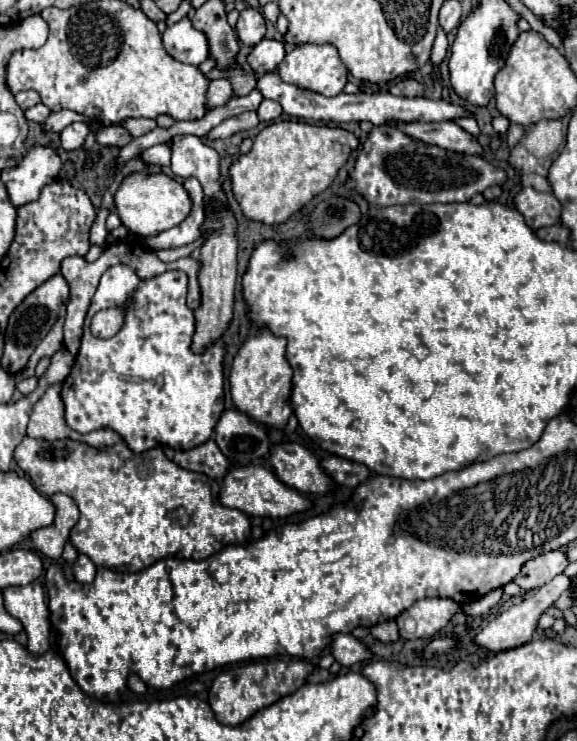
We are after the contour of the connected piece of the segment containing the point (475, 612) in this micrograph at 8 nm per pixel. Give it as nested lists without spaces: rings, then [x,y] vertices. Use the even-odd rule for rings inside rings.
[[[502,588],[498,590],[492,590],[488,592],[486,596],[482,596],[480,600],[476,602],[470,602],[470,604],[464,604],[462,610],[468,610],[468,616],[484,616],[490,612],[490,608],[494,608],[502,598]]]

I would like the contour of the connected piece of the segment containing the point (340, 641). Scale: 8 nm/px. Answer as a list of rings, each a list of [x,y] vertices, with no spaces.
[[[336,634],[332,636],[332,656],[342,666],[352,666],[356,662],[368,660],[372,654],[350,634]]]

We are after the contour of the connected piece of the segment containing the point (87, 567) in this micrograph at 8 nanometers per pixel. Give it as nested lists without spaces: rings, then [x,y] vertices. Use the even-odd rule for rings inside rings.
[[[80,554],[78,560],[74,562],[74,578],[80,580],[80,582],[92,582],[94,576],[96,576],[96,566],[94,566],[94,562],[92,562],[88,556]]]

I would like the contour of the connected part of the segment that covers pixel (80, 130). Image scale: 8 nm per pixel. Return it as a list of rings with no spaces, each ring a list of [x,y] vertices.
[[[72,122],[72,124],[68,124],[68,126],[60,132],[60,144],[62,144],[62,148],[64,148],[66,152],[72,152],[72,150],[82,148],[88,132],[90,132],[90,128],[88,128],[88,124],[84,124],[84,122]]]

